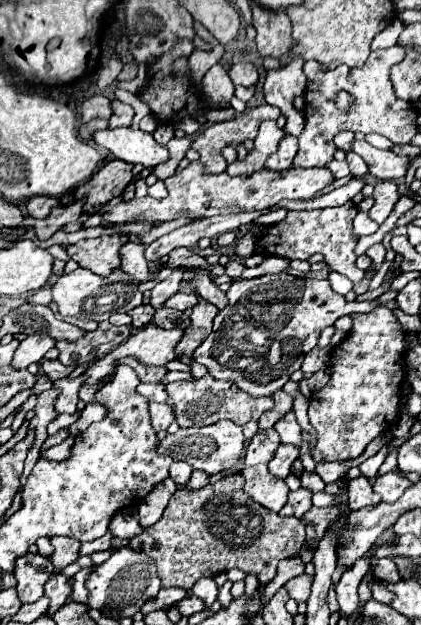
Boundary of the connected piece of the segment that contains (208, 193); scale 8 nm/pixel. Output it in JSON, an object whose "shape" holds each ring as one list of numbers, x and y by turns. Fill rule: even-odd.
{"shape":[[193,161,185,169,165,179,165,187,169,191,165,199,153,199,149,195,143,199,133,197,131,201,121,201,119,205,105,211,103,219,113,225,127,221,165,223,177,217,201,219,201,217,229,215,241,211,263,211,263,209,273,209,283,199,311,199,325,185,333,183,333,179,335,179,333,173,325,167,313,167,313,169,289,167,289,171,269,171,267,167,263,167,253,175,243,175,243,177,231,177,227,173,213,175,213,173,205,173,201,161]]}

